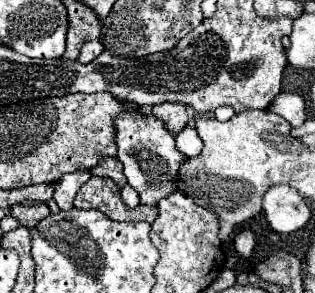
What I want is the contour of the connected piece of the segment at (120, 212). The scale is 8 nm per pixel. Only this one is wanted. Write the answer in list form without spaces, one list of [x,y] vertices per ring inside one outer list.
[[[90,177],[74,199],[76,209],[100,209],[114,221],[148,221],[152,223],[158,215],[156,207],[138,205],[130,209],[120,199],[120,189],[112,179],[106,177]]]

